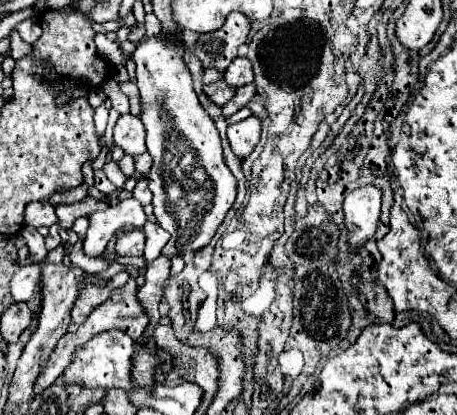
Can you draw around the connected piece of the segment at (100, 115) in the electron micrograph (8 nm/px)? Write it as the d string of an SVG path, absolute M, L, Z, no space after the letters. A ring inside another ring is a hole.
M100 105L94 113L94 127L96 127L96 135L98 135L98 141L100 141L100 147L104 145L102 141L102 135L104 135L104 129L106 129L106 121L108 121L108 109L104 105Z

